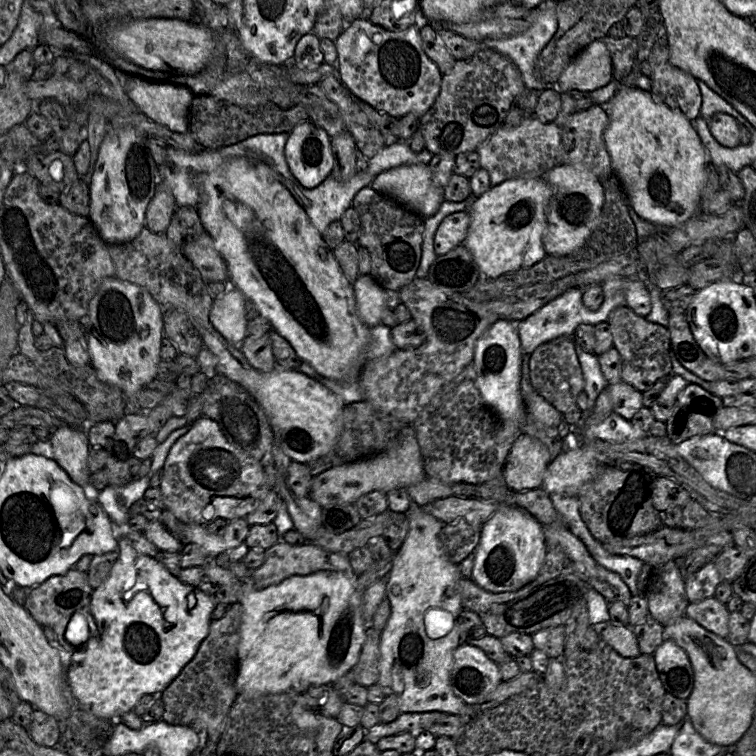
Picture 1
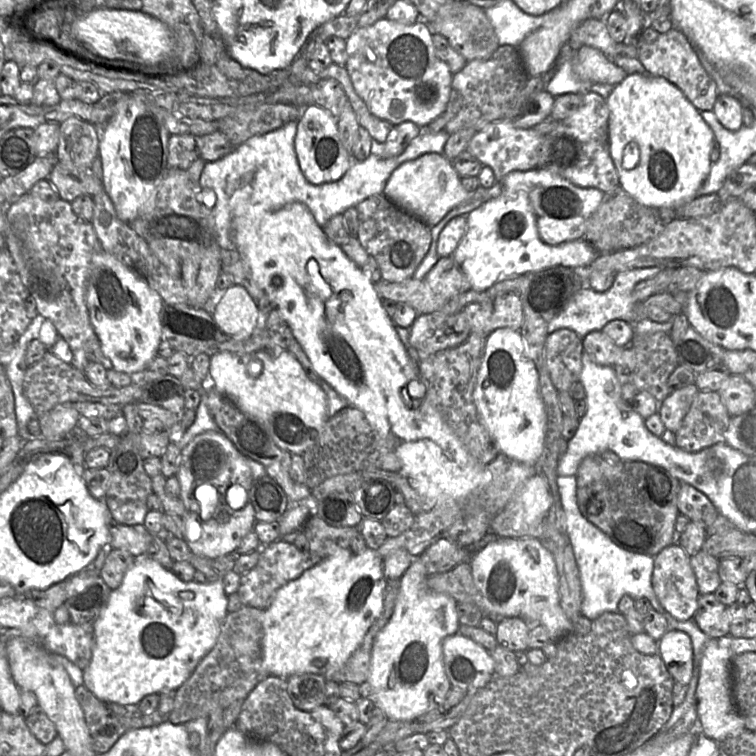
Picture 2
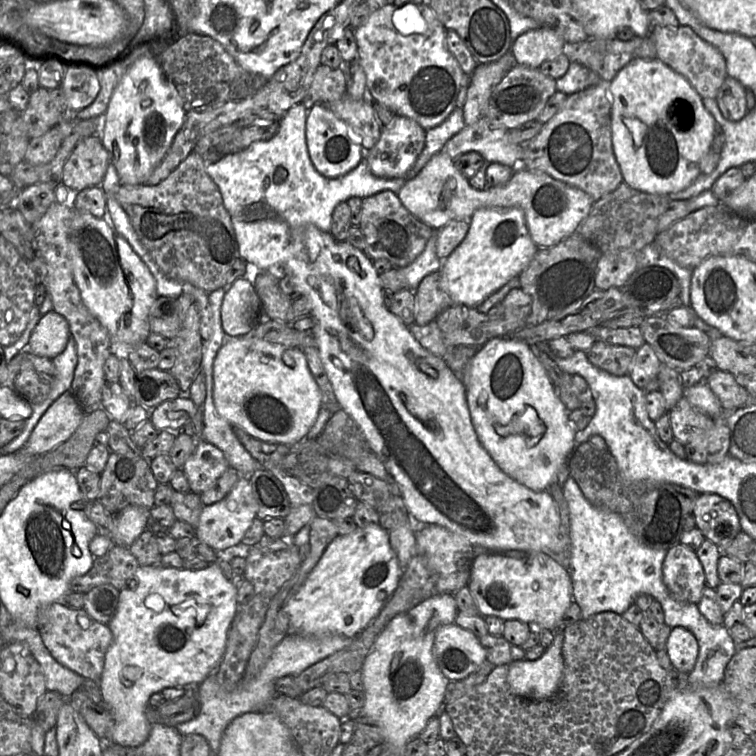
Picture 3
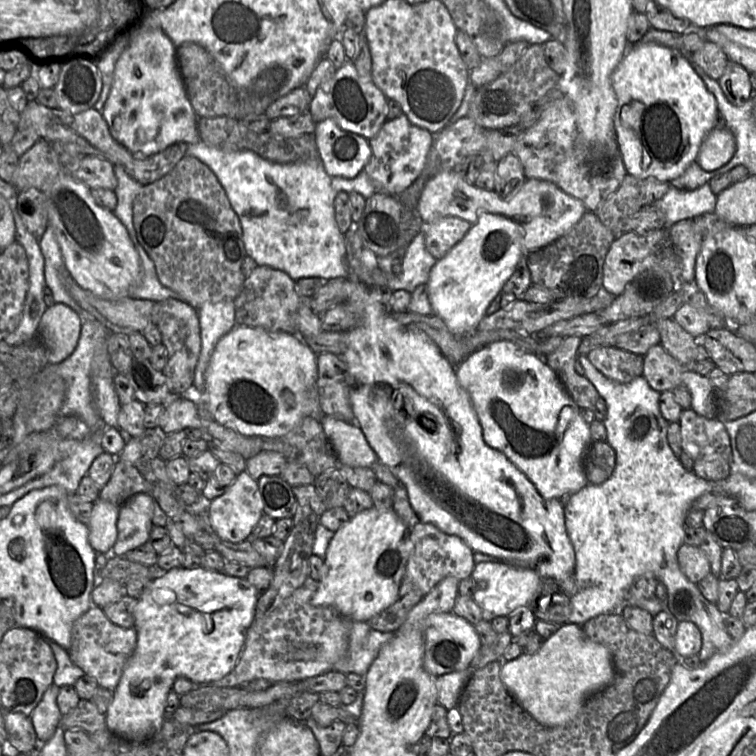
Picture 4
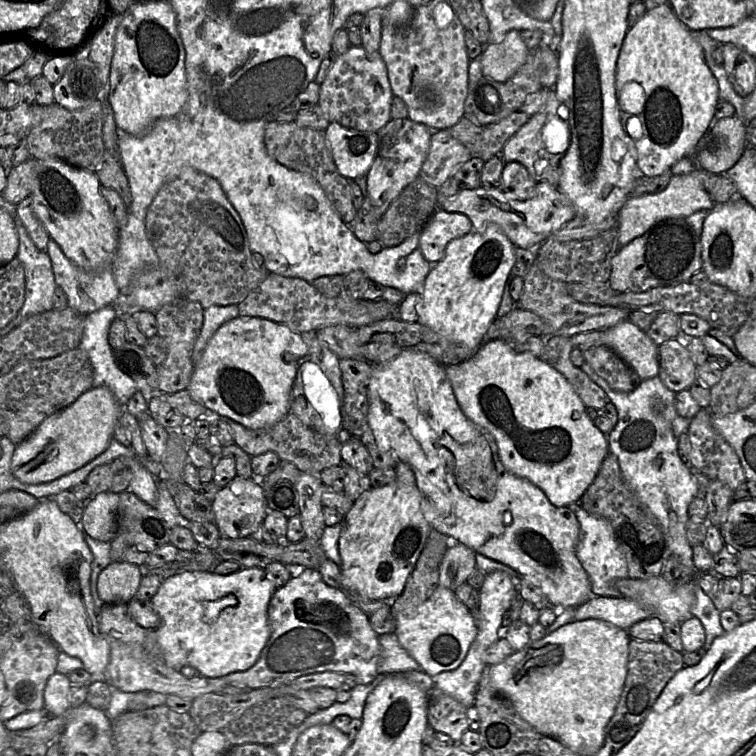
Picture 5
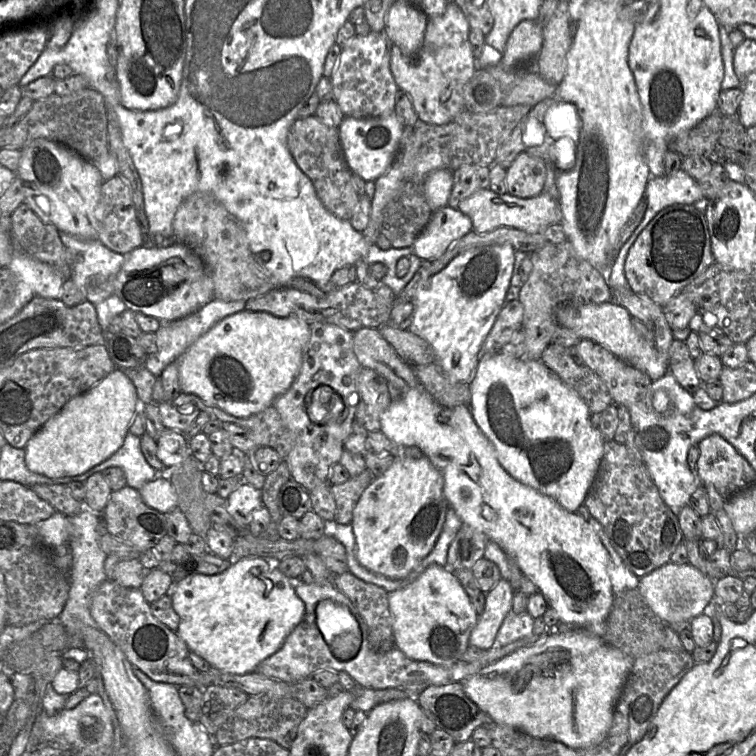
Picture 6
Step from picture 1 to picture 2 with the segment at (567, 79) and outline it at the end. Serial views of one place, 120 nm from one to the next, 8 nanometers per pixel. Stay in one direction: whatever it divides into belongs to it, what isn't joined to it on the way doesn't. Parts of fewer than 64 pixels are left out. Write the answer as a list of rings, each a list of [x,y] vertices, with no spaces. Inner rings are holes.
[[[591,46],[578,49],[571,63],[575,75],[586,82],[617,85],[626,76],[606,54]]]

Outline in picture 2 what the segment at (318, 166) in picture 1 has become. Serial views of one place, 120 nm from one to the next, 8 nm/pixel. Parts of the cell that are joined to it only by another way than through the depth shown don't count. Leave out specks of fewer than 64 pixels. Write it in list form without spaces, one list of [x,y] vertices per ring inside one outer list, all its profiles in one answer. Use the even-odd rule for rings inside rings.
[[[315,103],[307,106],[298,121],[295,152],[300,169],[311,184],[320,185],[339,180],[354,162],[340,139],[337,123],[337,117]]]

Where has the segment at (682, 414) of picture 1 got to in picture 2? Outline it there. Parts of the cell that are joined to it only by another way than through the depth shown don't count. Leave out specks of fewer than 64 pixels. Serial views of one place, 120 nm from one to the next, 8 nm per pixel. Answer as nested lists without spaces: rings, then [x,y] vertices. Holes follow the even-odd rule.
[[[699,391],[681,427],[674,433],[676,446],[686,452],[696,453],[715,444],[725,442],[725,433],[729,427],[730,418],[731,416],[718,392]]]

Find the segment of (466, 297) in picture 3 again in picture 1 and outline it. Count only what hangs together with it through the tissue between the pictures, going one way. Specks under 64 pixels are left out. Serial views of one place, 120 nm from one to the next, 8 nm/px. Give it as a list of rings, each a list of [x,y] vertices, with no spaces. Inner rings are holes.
[[[515,178],[492,186],[480,197],[474,198],[469,207],[471,217],[469,232],[463,245],[471,252],[483,278],[495,279],[530,267],[548,255],[544,248],[543,236],[547,202],[551,193],[550,185],[542,178]]]

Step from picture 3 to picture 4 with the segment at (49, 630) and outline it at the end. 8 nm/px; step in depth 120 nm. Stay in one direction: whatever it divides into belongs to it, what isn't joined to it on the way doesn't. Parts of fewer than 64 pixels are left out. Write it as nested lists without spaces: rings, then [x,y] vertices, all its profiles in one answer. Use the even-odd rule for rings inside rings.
[[[92,606],[73,623],[71,646],[67,651],[72,662],[94,678],[99,687],[114,691],[136,644],[137,632],[134,628],[123,628],[112,623],[102,608]]]

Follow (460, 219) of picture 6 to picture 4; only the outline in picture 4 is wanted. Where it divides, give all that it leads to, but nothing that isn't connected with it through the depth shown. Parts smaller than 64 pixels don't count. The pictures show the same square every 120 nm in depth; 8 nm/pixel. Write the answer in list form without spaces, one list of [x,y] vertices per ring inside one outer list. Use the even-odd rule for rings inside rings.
[[[455,216],[424,224],[426,249],[435,259],[441,259],[466,235],[471,226],[468,221]]]

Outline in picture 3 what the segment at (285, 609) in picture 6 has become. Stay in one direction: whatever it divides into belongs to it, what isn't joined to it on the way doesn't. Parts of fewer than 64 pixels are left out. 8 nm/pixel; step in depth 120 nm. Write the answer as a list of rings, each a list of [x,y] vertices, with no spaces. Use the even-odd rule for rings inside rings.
[[[217,562],[199,571],[138,567],[134,577],[128,580],[127,589],[120,591],[115,615],[108,624],[113,641],[98,682],[103,700],[114,719],[108,743],[124,747],[143,744],[152,725],[147,717],[151,695],[171,687],[197,687],[214,671],[225,651],[228,631],[237,606],[237,584],[225,577]]]

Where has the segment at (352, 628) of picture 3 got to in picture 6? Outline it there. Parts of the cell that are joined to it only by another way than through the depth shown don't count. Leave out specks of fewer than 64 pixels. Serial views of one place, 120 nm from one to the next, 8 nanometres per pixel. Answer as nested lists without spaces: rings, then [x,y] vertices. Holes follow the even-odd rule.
[[[423,455],[418,459],[407,459],[403,457],[395,457],[393,464],[381,476],[374,478],[369,486],[362,493],[354,511],[351,526],[355,535],[356,557],[358,562],[366,569],[384,575],[392,579],[401,579],[406,577],[410,571],[416,567],[420,561],[431,551],[435,545],[445,522],[446,514],[450,508],[449,503],[444,495],[444,480],[439,469]]]

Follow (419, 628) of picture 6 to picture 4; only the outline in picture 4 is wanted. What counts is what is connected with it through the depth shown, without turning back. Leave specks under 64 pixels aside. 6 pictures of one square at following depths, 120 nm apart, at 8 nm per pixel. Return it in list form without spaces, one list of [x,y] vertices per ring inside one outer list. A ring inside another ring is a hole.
[[[453,612],[430,614],[425,620],[423,665],[435,677],[468,668],[481,646],[473,625]]]

